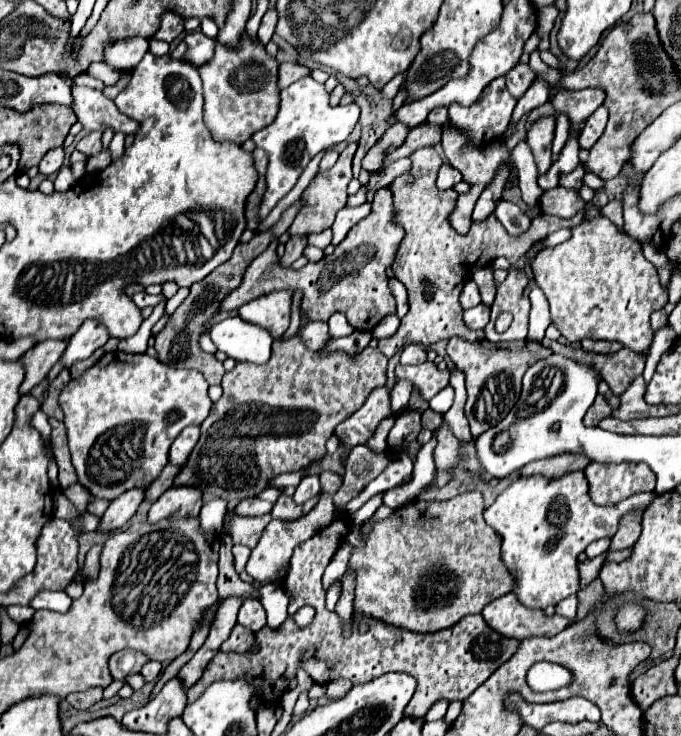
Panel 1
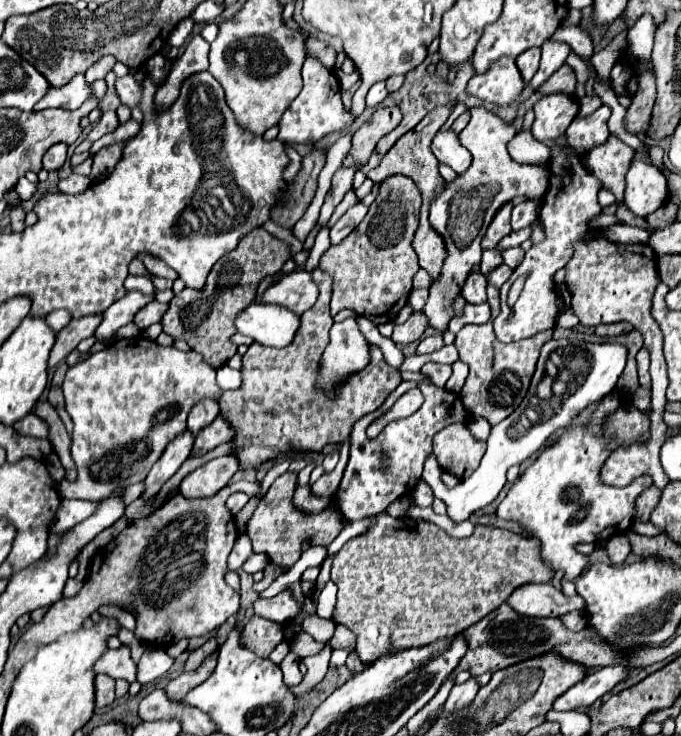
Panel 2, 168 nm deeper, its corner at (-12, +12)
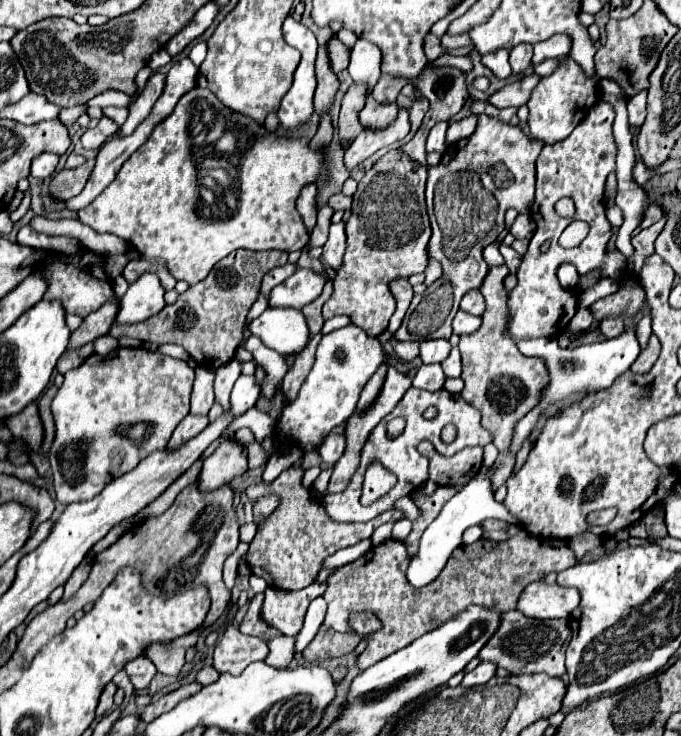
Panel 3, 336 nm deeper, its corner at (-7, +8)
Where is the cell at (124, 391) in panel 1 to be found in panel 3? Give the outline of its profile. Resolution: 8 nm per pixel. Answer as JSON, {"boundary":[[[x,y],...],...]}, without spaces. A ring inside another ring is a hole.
{"boundary":[[[117,348],[109,356],[93,354],[79,368],[69,370],[51,404],[55,416],[55,440],[49,450],[49,464],[57,500],[61,504],[91,500],[111,480],[133,470],[151,452],[163,450],[177,424],[189,414],[193,380],[195,372],[185,360],[145,348]]]}

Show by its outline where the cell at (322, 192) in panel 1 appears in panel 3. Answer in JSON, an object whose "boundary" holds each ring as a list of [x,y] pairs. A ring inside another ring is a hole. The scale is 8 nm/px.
{"boundary":[[[369,92],[365,108],[359,112],[359,122],[367,128],[383,128],[383,126],[391,124],[391,120],[395,120],[395,116],[397,116],[397,104],[375,102]]]}

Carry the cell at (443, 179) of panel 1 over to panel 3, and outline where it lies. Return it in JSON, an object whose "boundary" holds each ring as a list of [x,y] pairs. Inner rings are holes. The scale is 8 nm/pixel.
{"boundary":[[[437,122],[427,138],[427,152],[445,152],[445,130],[449,122]]]}

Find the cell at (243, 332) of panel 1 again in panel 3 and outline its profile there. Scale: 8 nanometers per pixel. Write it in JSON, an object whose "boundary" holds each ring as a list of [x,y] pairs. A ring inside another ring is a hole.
{"boundary":[[[267,308],[249,324],[249,328],[265,342],[265,346],[281,356],[301,354],[311,340],[307,320],[303,312],[295,308]]]}

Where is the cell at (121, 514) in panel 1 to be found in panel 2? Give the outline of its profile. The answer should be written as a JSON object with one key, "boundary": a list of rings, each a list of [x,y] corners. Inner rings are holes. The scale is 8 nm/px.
{"boundary":[[[184,432],[180,434],[176,440],[172,440],[164,454],[160,456],[160,460],[152,466],[152,470],[148,472],[148,476],[144,478],[144,492],[142,492],[142,500],[148,500],[152,496],[158,494],[158,490],[162,488],[162,484],[182,466],[182,462],[190,456],[194,444],[194,436]]]}

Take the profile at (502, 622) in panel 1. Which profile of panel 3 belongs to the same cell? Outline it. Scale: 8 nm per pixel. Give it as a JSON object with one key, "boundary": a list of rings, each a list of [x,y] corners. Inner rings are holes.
{"boundary":[[[543,580],[527,586],[517,602],[517,610],[531,618],[553,620],[567,618],[581,602],[577,588],[565,588],[559,584],[547,584]]]}

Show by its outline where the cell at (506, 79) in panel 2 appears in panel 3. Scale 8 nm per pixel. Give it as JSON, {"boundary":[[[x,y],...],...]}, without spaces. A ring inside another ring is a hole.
{"boundary":[[[499,48],[495,52],[489,52],[483,56],[483,64],[501,80],[511,76],[511,66],[509,66],[509,52],[505,48]]]}

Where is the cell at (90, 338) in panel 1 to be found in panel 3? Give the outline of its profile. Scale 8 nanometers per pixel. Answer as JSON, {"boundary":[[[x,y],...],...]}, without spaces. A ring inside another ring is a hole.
{"boundary":[[[145,272],[137,278],[121,298],[121,308],[117,314],[117,324],[143,322],[165,308],[165,290],[157,274]]]}

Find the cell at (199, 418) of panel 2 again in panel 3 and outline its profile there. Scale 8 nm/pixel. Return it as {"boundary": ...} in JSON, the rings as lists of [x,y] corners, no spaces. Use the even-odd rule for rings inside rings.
{"boundary":[[[195,368],[195,384],[191,392],[191,414],[207,414],[213,406],[213,380],[215,370],[209,368]]]}

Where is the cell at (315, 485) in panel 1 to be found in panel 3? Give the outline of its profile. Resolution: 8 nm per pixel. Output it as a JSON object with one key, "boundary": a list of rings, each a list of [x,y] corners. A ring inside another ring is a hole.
{"boundary":[[[341,424],[335,430],[331,430],[331,434],[325,438],[323,446],[319,448],[319,454],[321,454],[321,458],[323,458],[325,464],[335,464],[343,456],[345,446],[347,446],[345,424]]]}

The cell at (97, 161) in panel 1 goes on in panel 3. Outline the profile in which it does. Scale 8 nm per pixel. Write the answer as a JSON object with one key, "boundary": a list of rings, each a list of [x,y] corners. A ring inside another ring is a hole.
{"boundary":[[[87,160],[79,168],[73,168],[73,170],[65,168],[59,174],[55,174],[53,180],[49,182],[49,196],[53,200],[63,200],[63,202],[77,196],[85,188],[93,166],[95,166],[95,160]]]}

